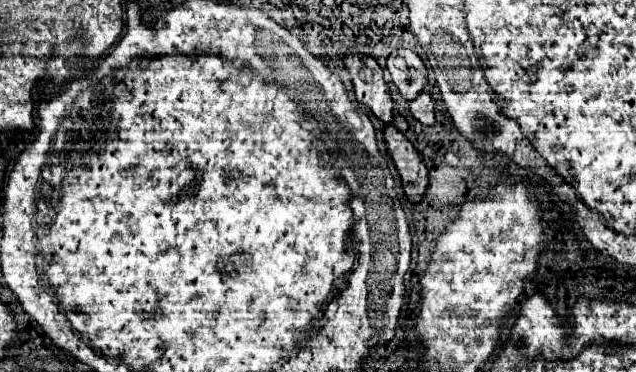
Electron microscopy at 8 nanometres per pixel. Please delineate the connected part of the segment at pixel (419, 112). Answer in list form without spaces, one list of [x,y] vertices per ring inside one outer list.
[[[429,93],[417,95],[417,99],[411,101],[409,105],[411,105],[411,113],[417,121],[421,121],[423,125],[435,123],[435,107],[433,107],[433,99],[431,99]]]

